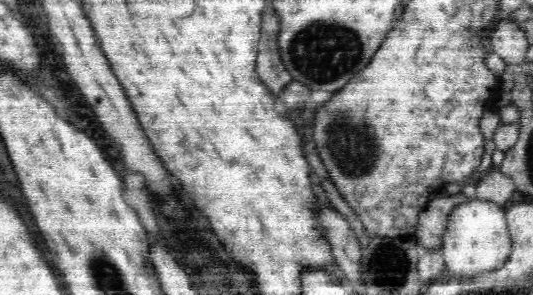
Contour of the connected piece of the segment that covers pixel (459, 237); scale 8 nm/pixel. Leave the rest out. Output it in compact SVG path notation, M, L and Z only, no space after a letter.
M474 200L464 202L452 210L448 217L442 242L442 254L449 275L474 276L502 266L510 254L510 234L502 206L494 201Z

